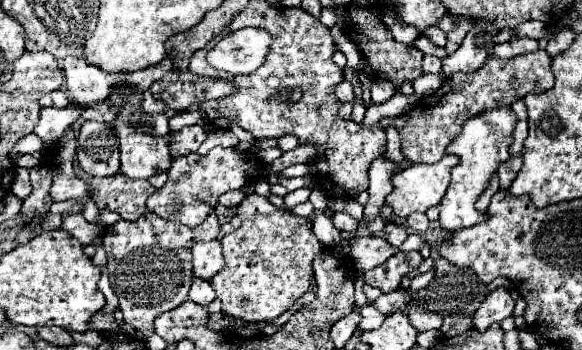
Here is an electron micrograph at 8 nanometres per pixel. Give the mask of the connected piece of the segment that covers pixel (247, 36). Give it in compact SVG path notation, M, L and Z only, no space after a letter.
M245 27L219 39L207 53L207 63L231 75L253 73L263 63L267 45L271 45L271 37L265 29Z

